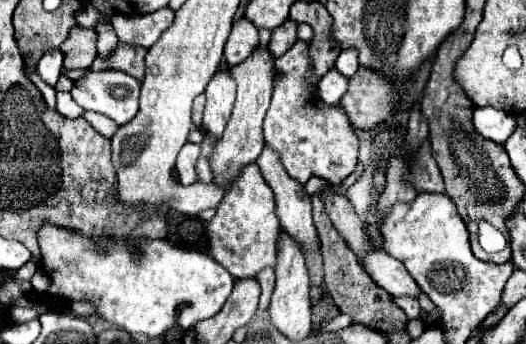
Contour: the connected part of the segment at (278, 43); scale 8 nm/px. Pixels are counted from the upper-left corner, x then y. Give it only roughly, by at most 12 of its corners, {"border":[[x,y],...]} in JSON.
{"border":[[297,23],[273,29],[269,51],[281,57],[297,41]]}

